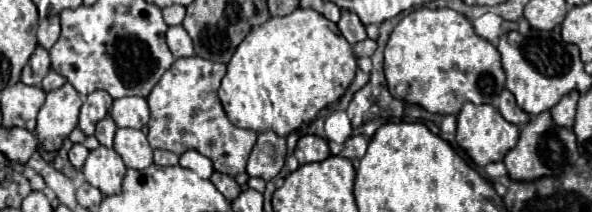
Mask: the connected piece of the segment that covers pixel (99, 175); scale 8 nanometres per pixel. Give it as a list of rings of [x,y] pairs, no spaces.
[[[99,146],[97,150],[89,152],[81,172],[91,186],[99,188],[105,196],[111,196],[121,192],[121,182],[127,168],[113,148]]]

